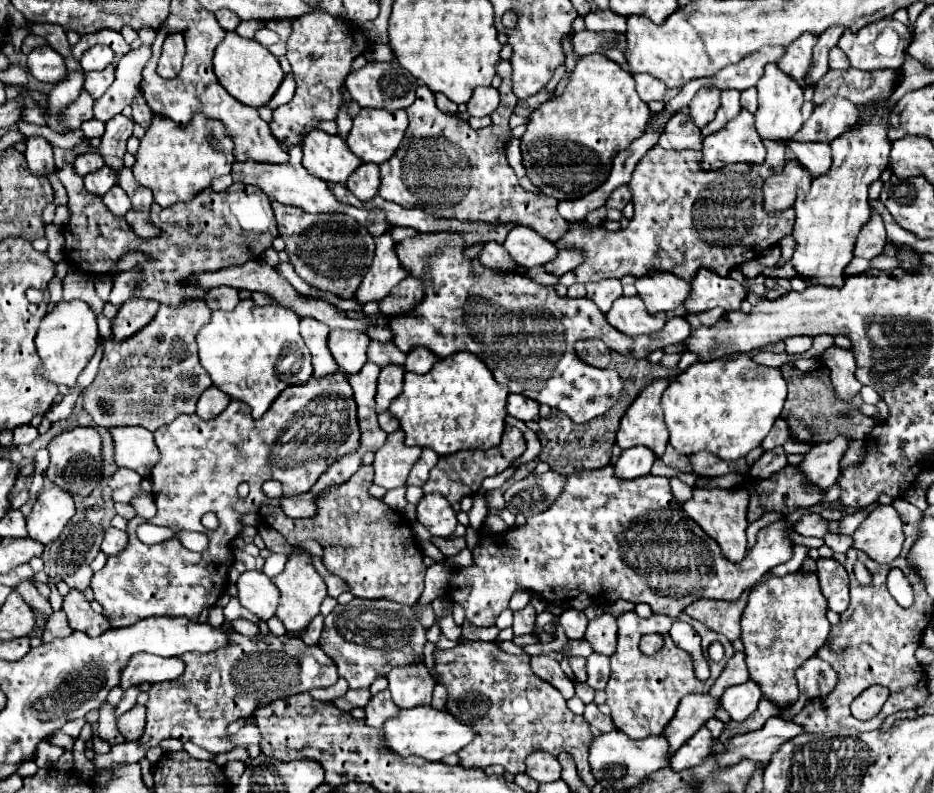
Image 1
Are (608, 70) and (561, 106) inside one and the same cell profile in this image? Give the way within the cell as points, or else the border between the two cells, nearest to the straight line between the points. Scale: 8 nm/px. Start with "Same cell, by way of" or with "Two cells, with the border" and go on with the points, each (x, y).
Same cell, by way of (583, 89)

